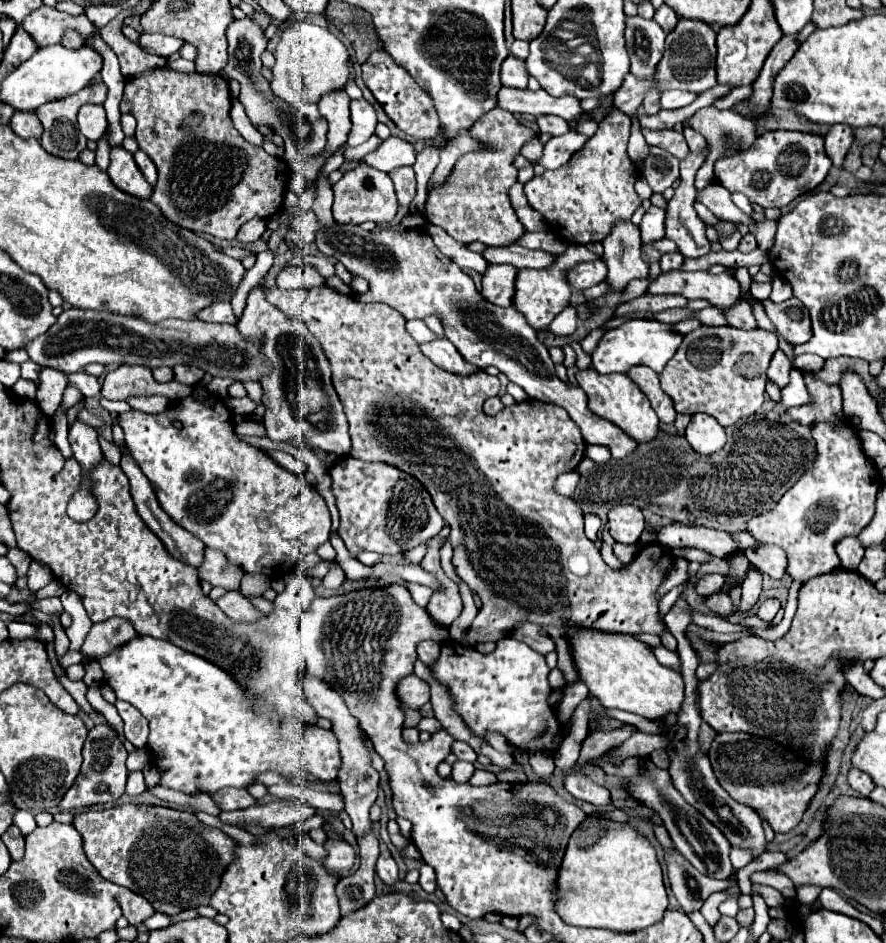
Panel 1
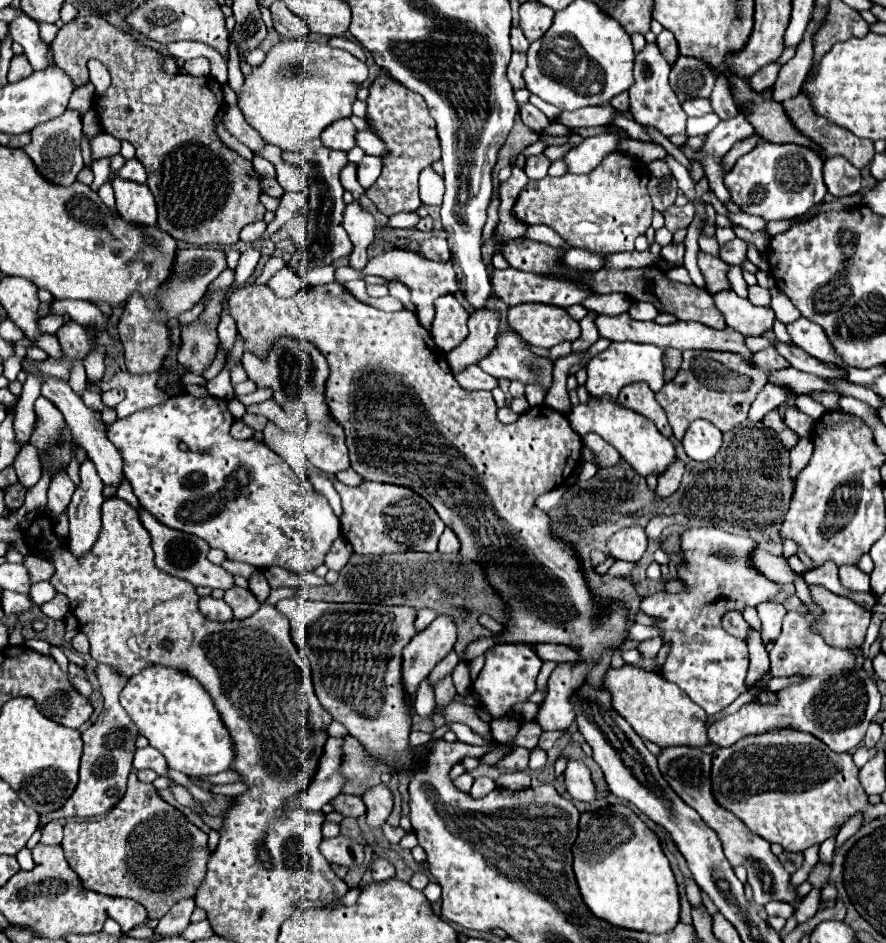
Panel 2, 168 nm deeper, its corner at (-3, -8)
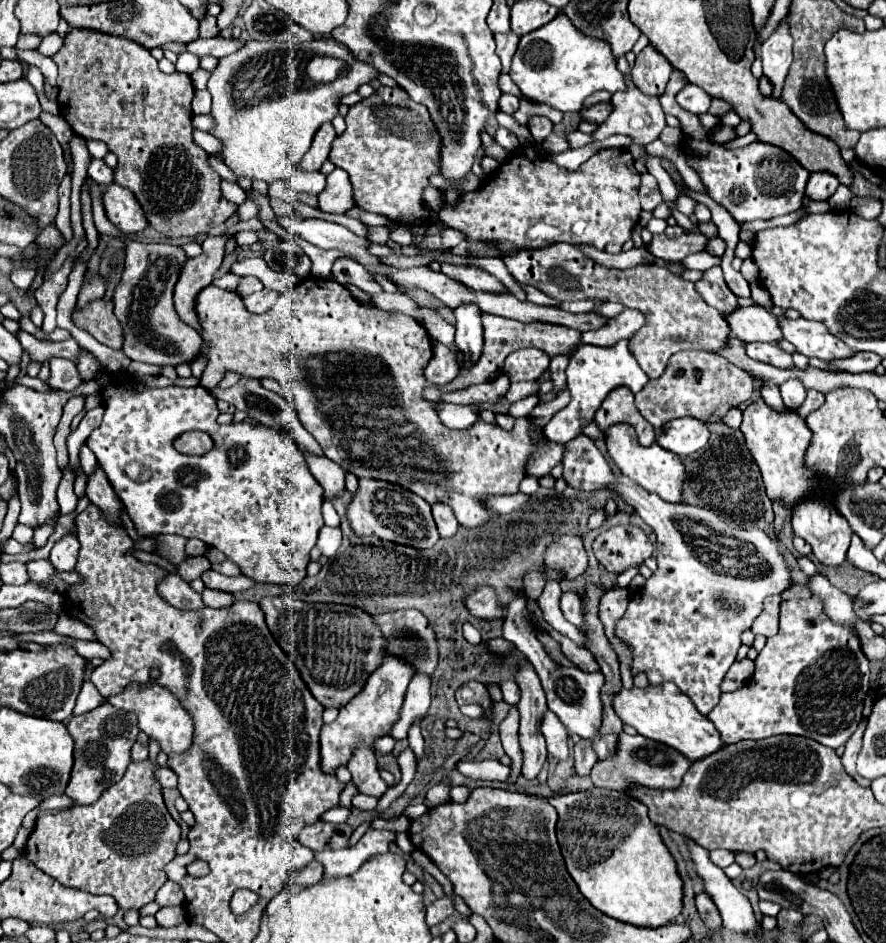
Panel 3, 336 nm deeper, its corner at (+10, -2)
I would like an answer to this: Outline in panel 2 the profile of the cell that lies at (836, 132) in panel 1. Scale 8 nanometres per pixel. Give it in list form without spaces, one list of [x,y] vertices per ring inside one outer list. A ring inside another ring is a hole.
[[[832,156],[824,160],[824,182],[834,196],[856,194],[860,192],[860,170],[844,156]]]

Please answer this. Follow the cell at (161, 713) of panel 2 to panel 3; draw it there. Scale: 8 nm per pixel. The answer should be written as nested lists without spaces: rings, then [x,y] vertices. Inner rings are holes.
[[[131,684],[131,688],[127,688],[123,694],[111,696],[109,702],[117,708],[123,710],[133,710],[139,718],[139,728],[141,732],[145,732],[147,736],[153,736],[159,740],[161,750],[165,754],[171,752],[183,752],[191,746],[193,742],[193,722],[191,716],[187,714],[187,710],[179,704],[179,700],[167,690],[167,688],[159,688],[159,684],[151,684],[151,686],[141,686],[141,684]]]

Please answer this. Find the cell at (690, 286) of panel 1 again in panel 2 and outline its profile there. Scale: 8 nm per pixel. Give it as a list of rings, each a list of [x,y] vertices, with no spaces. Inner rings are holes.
[[[734,290],[712,294],[716,308],[722,312],[726,324],[744,336],[760,336],[772,328],[774,310],[754,306],[748,298],[740,298]]]

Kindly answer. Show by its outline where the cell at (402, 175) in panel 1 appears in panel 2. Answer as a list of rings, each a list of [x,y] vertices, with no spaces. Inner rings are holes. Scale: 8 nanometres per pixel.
[[[380,74],[372,86],[368,96],[368,114],[378,130],[378,136],[386,142],[390,154],[384,156],[384,170],[374,186],[368,188],[368,198],[376,204],[376,208],[386,214],[398,212],[414,212],[420,206],[418,196],[418,176],[424,164],[432,164],[440,158],[440,142],[436,136],[436,124],[428,114],[426,102],[416,92],[408,90],[404,84],[392,80],[388,74]]]

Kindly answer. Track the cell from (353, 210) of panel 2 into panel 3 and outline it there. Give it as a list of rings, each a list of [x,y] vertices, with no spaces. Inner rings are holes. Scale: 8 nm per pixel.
[[[349,258],[337,260],[333,264],[333,274],[335,274],[337,282],[341,282],[341,284],[355,284],[355,286],[359,286],[361,290],[365,290],[371,296],[383,292],[383,288],[373,280],[373,276],[355,260],[349,260]]]

